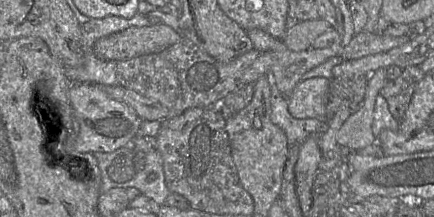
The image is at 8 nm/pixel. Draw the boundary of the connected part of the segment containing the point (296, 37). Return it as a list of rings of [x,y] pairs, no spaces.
[[[322,18],[298,21],[287,29],[282,40],[292,51],[305,51],[312,47],[317,37],[332,27],[330,22]]]

